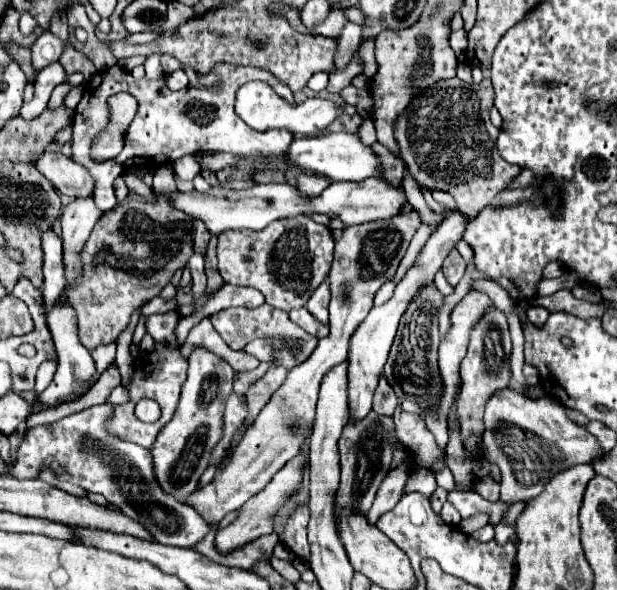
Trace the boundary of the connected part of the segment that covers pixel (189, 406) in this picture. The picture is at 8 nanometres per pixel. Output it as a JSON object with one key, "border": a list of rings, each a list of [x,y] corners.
{"border":[[[196,348],[188,360],[188,380],[182,386],[180,404],[174,412],[174,418],[160,430],[152,452],[156,476],[166,492],[186,500],[198,486],[202,472],[210,464],[214,446],[222,440],[224,434],[224,408],[226,400],[232,394],[234,370],[228,362],[216,354]]]}

